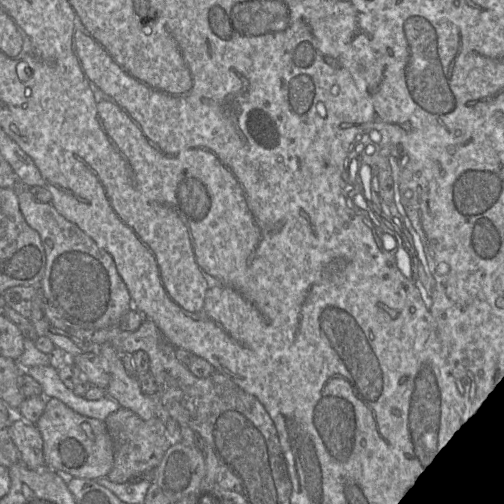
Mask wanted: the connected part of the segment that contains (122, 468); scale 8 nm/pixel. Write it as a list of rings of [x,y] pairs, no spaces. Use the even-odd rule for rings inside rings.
[[[121,407],[108,415],[104,422],[112,439],[114,451],[113,466],[107,477],[114,483],[128,482],[136,473],[156,468],[166,451],[175,442],[170,438],[170,433],[160,417],[143,420],[133,411]]]

